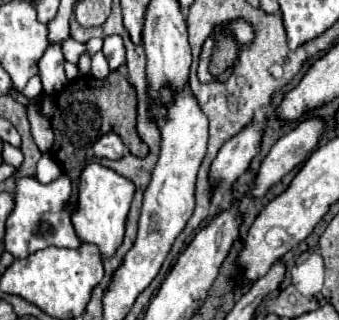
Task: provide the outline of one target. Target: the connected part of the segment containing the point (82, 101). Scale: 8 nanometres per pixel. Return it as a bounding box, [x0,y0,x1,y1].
[51,68,149,190]

